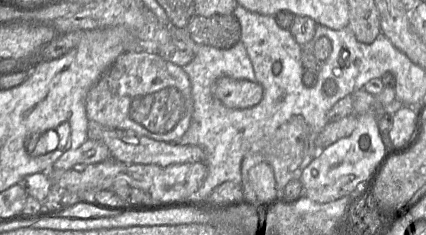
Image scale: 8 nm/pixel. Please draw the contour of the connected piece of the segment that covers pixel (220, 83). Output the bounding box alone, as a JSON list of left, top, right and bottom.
[213,77,263,109]

